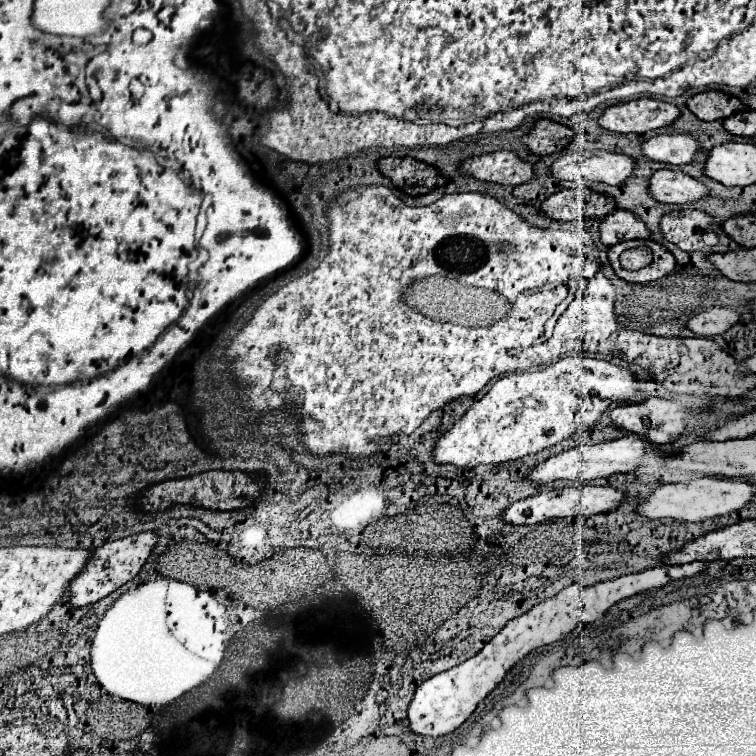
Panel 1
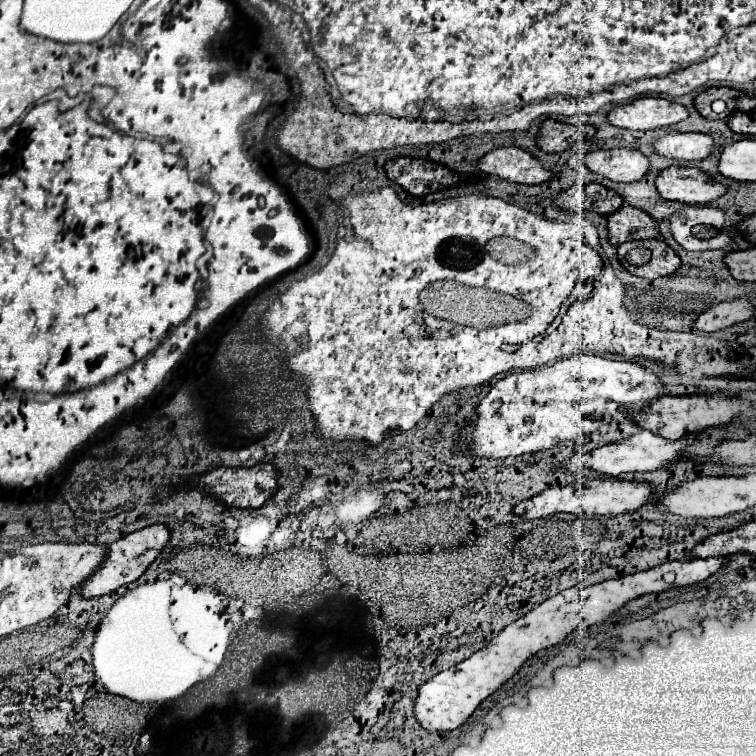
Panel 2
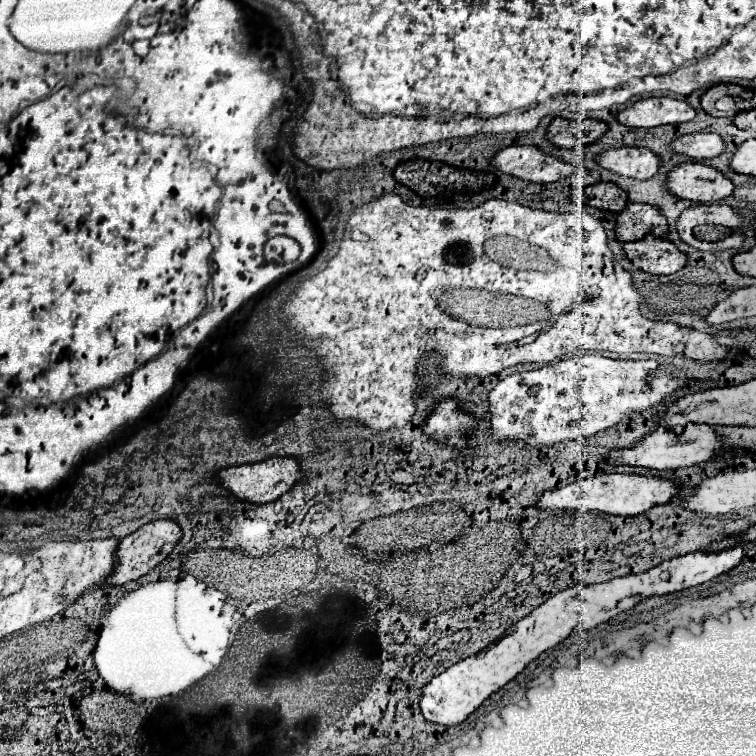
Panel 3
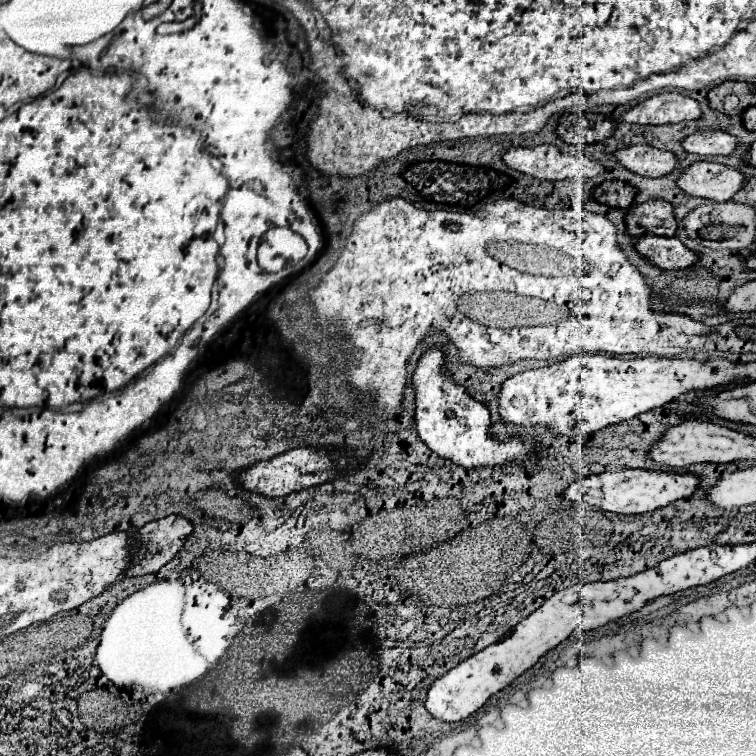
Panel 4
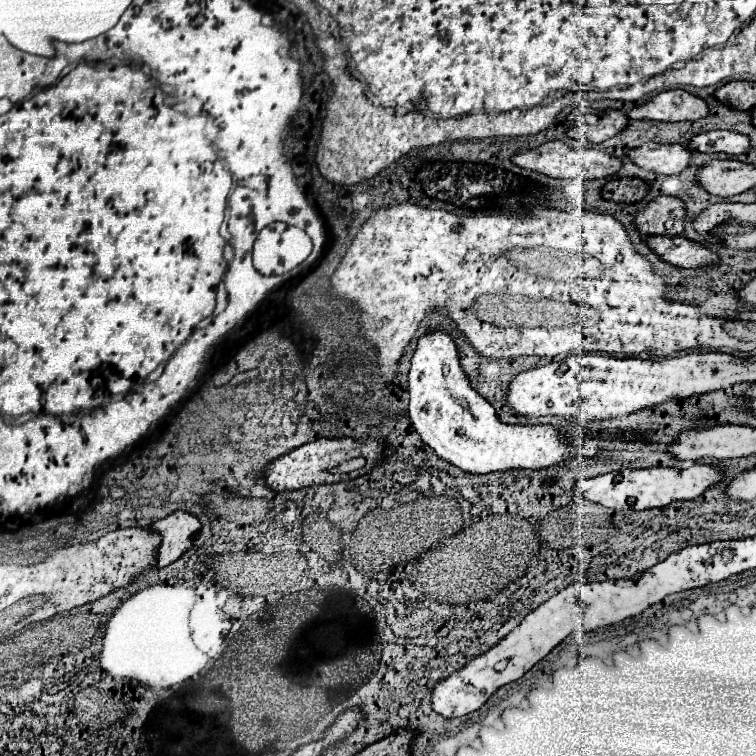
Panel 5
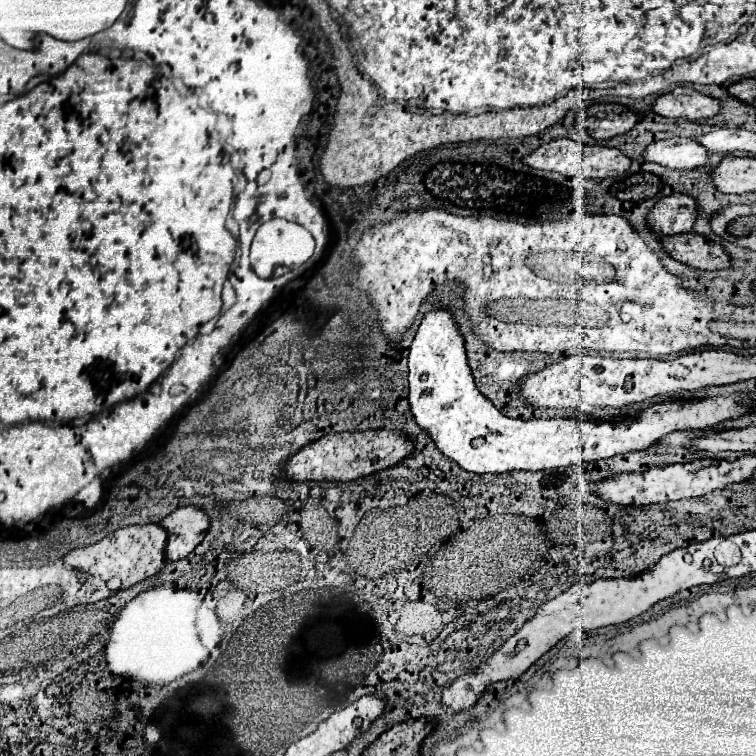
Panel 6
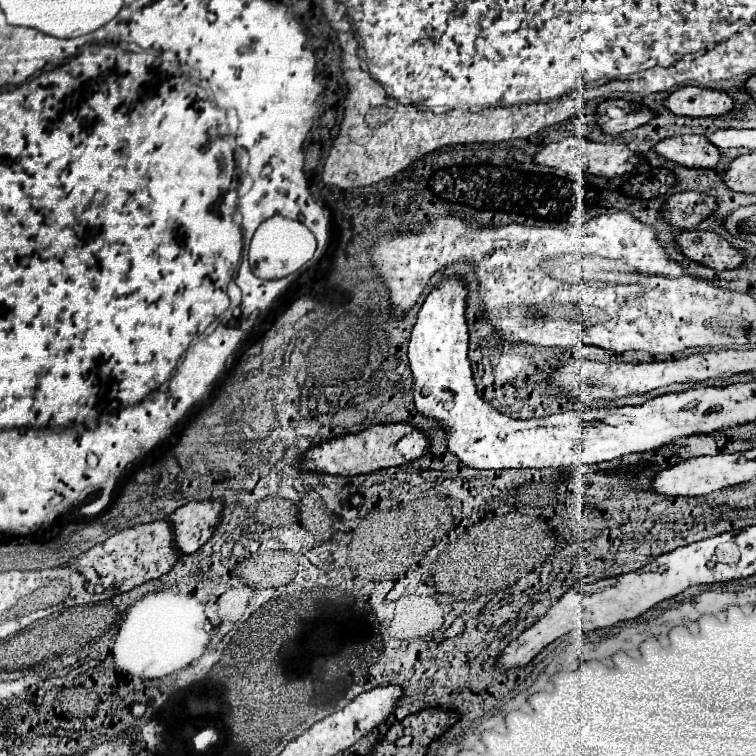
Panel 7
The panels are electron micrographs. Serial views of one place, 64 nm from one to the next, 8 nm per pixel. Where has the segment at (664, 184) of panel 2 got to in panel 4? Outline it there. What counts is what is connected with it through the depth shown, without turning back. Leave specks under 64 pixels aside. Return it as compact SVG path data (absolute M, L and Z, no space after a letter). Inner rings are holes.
M696 162L678 178L678 186L690 196L728 202L748 182L748 176L736 168L716 162Z

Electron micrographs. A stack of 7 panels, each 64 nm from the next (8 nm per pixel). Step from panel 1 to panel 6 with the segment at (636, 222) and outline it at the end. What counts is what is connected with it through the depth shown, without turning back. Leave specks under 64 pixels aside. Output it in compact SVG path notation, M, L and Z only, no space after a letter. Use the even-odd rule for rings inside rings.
M688 194L664 196L648 214L648 224L656 234L690 232L698 220L698 200Z

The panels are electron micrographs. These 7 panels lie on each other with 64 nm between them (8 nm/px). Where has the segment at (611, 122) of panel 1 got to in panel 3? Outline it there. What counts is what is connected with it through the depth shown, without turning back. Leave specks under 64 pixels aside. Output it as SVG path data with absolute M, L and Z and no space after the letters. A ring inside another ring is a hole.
M652 96L634 102L630 108L616 114L618 122L634 128L654 128L662 124L680 124L696 116L696 110L686 102L670 96Z

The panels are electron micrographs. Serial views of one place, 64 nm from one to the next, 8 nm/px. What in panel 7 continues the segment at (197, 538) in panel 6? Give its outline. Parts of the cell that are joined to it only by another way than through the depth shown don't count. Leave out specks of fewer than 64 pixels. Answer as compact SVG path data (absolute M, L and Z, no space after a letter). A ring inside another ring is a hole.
M202 500L188 502L182 508L178 508L170 516L176 546L184 554L192 554L200 546L204 546L212 538L214 530L220 526L224 506L226 506L224 500Z

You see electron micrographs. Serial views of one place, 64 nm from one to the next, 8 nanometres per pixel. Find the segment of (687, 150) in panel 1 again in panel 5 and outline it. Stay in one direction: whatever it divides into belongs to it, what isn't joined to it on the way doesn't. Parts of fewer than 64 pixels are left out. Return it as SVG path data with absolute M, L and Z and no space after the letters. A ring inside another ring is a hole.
M710 130L690 140L690 148L698 152L726 152L742 154L750 150L750 138L732 130Z

